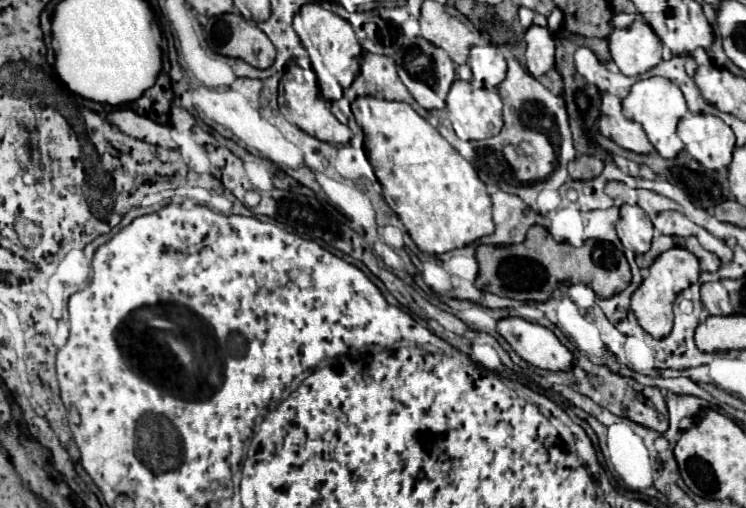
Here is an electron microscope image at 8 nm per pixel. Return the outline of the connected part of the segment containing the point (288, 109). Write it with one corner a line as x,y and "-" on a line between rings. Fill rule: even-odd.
290,65
286,69
286,73
280,79
278,105
280,105
282,115
290,123
298,125
304,133
308,133
308,135
312,135
312,137
316,137
320,141
326,141
326,143
332,143
332,145
344,145
344,143
348,143
352,139
352,131
346,125
342,125
330,113
330,109
326,107
326,101
320,95
320,89
318,89
316,73
312,69
302,69
300,65

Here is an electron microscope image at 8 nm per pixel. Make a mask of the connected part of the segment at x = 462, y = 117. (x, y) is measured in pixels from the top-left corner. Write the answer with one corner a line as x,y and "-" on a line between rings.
456,79
452,83
448,99
446,99
446,115
462,141
470,139
488,139
500,133
502,129
502,99
496,91
488,89
474,89
468,81

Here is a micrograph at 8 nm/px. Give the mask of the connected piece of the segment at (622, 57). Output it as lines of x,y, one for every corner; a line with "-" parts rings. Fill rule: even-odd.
636,19
628,29
614,29
608,43
624,75
642,75
662,61
662,41
644,19

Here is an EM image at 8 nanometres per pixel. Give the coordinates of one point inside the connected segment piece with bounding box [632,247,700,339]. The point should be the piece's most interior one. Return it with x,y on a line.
676,269

